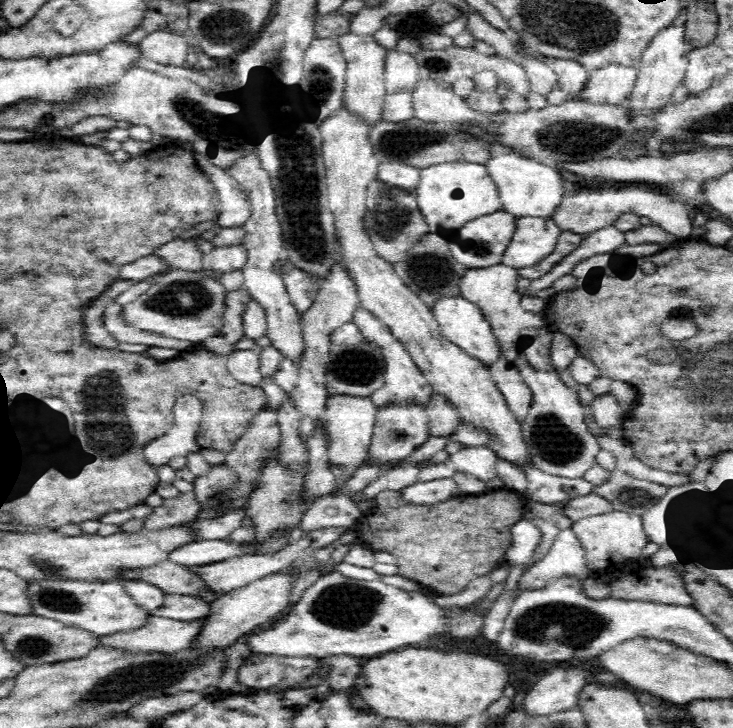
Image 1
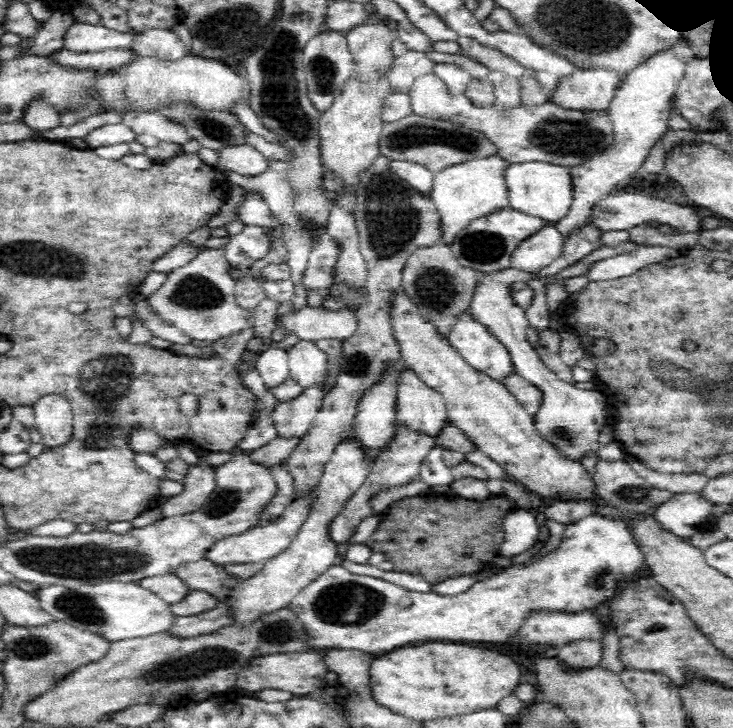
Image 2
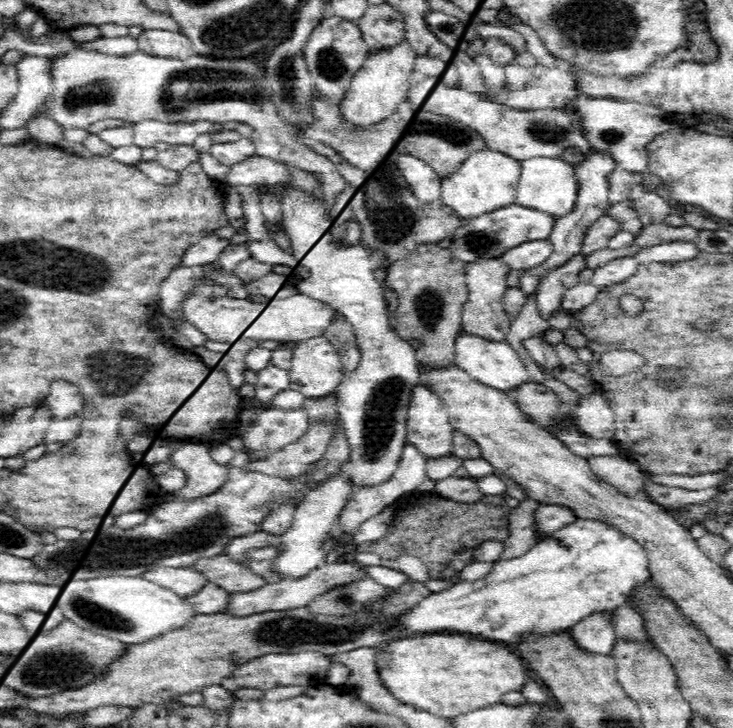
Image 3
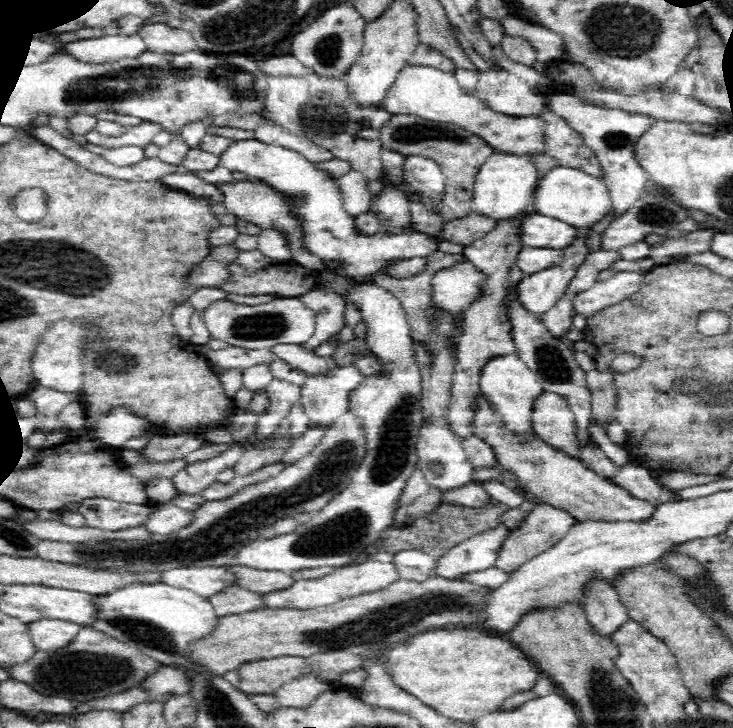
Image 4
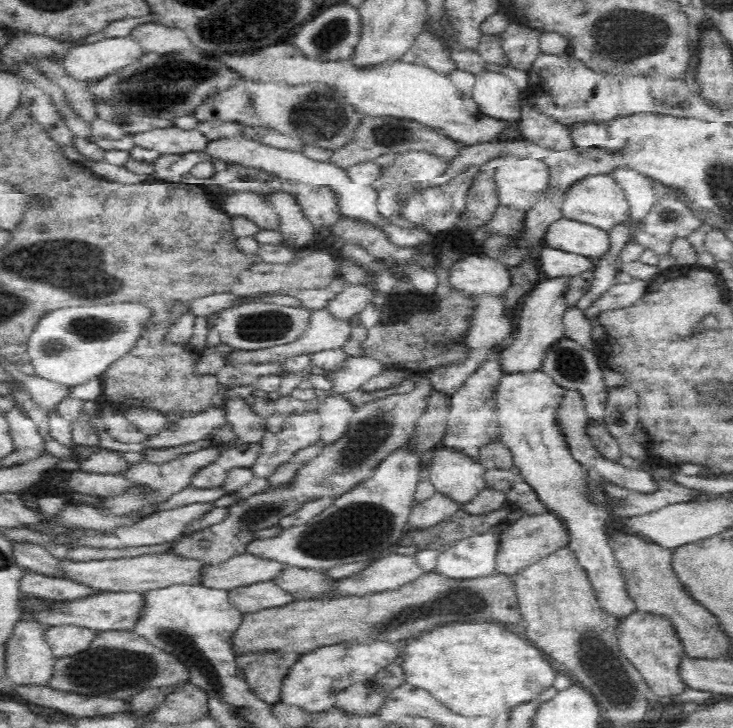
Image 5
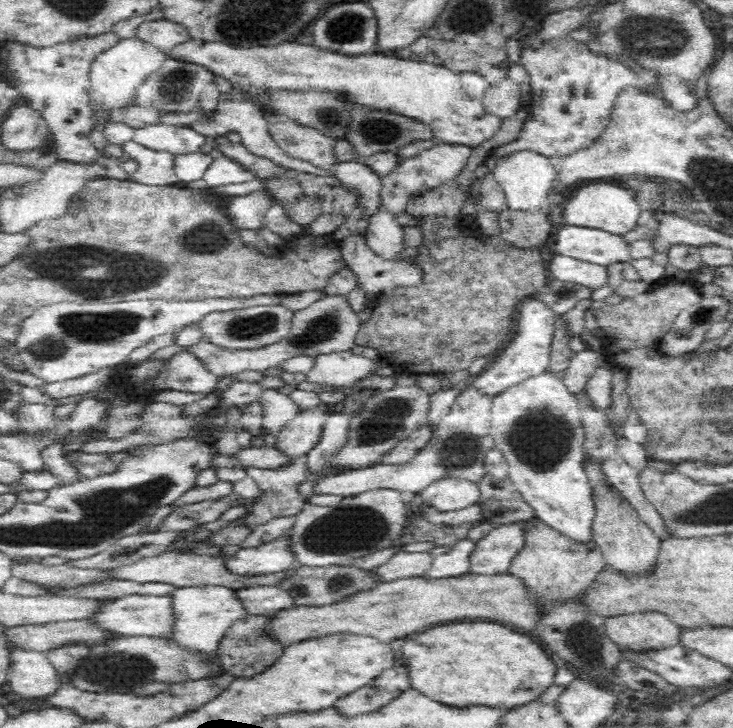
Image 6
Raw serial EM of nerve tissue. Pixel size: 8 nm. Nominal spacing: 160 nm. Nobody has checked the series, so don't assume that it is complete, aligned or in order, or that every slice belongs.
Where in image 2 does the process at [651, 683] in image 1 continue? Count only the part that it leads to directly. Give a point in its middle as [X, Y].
[655, 632]

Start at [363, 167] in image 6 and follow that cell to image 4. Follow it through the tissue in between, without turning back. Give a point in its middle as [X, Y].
[332, 233]

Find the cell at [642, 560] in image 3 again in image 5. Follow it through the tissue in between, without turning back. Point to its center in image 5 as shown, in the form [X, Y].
[679, 524]

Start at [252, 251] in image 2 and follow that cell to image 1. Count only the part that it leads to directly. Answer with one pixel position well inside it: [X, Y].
[230, 258]

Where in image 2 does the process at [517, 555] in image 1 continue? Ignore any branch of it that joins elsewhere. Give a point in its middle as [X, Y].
[522, 531]

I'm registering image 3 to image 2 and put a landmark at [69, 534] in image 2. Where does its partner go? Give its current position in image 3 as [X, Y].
[76, 539]

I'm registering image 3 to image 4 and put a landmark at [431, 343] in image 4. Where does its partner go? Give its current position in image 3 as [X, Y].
[426, 339]

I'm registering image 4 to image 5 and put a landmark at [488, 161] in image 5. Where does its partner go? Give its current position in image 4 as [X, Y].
[496, 160]

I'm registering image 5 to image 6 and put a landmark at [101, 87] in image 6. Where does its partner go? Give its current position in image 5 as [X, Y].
[93, 88]

